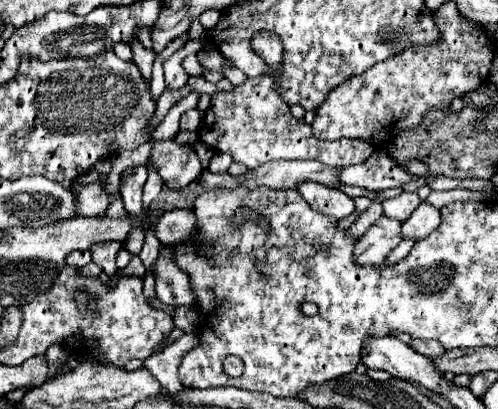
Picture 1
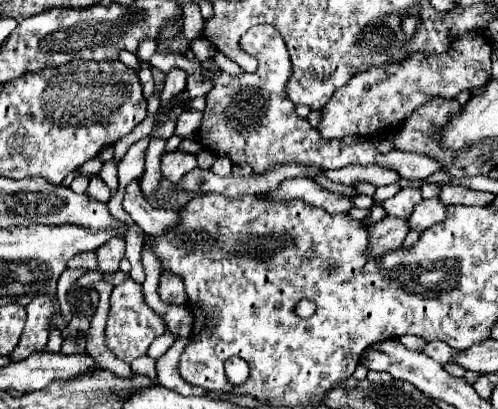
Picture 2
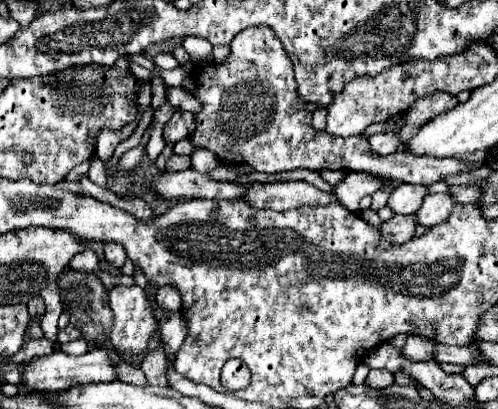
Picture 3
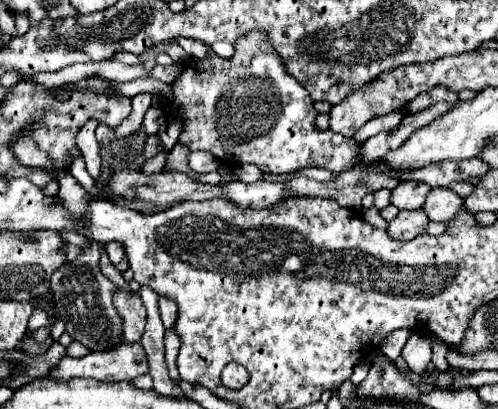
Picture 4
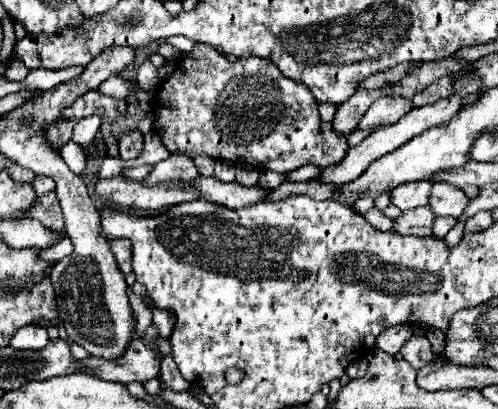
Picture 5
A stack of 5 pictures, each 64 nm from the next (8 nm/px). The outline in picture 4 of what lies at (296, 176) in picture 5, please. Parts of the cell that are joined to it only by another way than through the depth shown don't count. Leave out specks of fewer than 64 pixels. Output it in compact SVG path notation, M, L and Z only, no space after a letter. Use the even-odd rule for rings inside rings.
M304 168L304 170L298 172L298 176L308 176L308 178L318 180L318 182L328 182L328 176L334 176L334 174L324 170L324 168L308 168L308 170Z

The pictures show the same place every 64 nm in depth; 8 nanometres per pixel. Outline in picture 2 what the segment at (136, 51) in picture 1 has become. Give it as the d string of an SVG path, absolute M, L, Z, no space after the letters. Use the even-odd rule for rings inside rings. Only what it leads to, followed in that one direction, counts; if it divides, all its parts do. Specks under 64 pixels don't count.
M138 60L140 62L140 72L138 72L138 76L140 76L140 82L142 82L142 90L144 90L144 96L146 98L150 98L152 96L152 90L154 90L154 74L152 74L152 70L150 70L150 62L146 62L146 60Z

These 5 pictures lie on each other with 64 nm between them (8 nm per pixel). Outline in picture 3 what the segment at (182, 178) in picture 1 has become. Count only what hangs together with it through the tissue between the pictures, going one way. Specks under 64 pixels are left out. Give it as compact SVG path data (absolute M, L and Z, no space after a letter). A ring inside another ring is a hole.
M170 156L166 166L164 166L164 172L182 172L182 170L188 170L190 168L190 156Z

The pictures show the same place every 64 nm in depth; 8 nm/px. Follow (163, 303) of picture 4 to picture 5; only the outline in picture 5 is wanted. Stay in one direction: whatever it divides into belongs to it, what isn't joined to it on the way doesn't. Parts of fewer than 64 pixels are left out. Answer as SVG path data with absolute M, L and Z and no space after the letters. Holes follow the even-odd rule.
M154 308L152 314L154 314L154 320L152 322L158 328L160 336L162 338L168 338L172 334L172 328L174 328L174 316L172 316L172 312L164 312L160 308Z

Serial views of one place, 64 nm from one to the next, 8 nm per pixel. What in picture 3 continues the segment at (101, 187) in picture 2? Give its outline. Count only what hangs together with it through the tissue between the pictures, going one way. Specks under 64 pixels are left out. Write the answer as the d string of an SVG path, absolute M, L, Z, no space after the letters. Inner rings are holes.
M96 154L90 158L90 162L92 162L92 166L90 166L90 174L88 174L88 178L90 178L94 184L106 188L106 174L104 174L106 170L104 170L104 162L98 160Z

